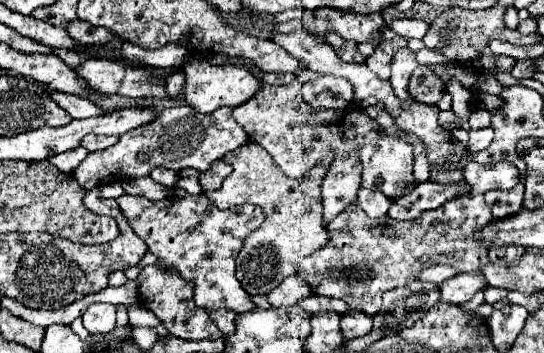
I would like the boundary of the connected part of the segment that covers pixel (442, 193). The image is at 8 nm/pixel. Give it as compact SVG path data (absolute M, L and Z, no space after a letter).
M434 182L418 184L410 194L404 194L402 198L392 200L392 206L388 210L388 216L394 220L410 220L418 218L424 210L432 210L442 206L446 200L454 198L464 188L470 188L468 184L462 186L442 186Z

